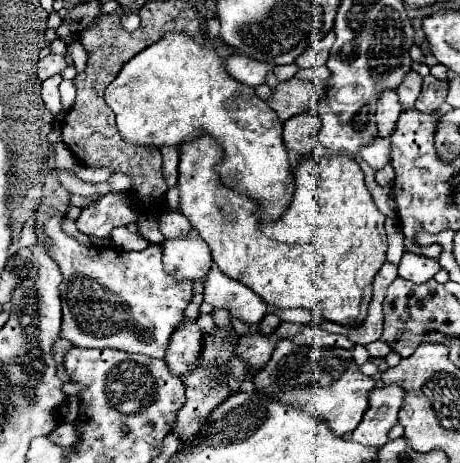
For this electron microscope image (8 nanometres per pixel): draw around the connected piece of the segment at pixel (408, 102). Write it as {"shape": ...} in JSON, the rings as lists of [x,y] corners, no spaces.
{"shape":[[[408,72],[408,76],[404,78],[404,82],[398,86],[398,96],[400,96],[400,104],[402,104],[402,110],[408,110],[408,108],[414,108],[414,102],[420,94],[420,88],[422,88],[422,78],[420,74],[416,72]]]}

